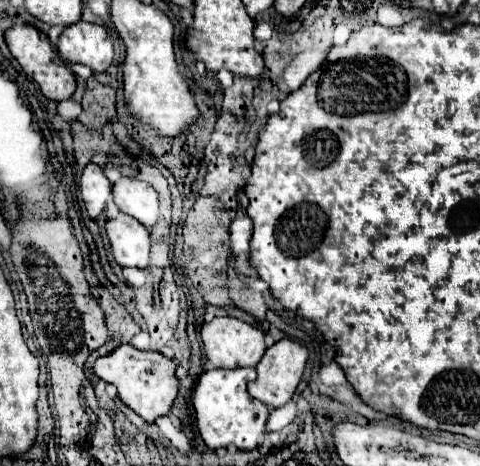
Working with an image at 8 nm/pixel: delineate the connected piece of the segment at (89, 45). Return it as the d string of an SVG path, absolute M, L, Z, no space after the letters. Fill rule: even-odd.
M77 21L59 35L59 55L67 63L81 63L93 71L105 71L113 61L113 43L97 23Z

